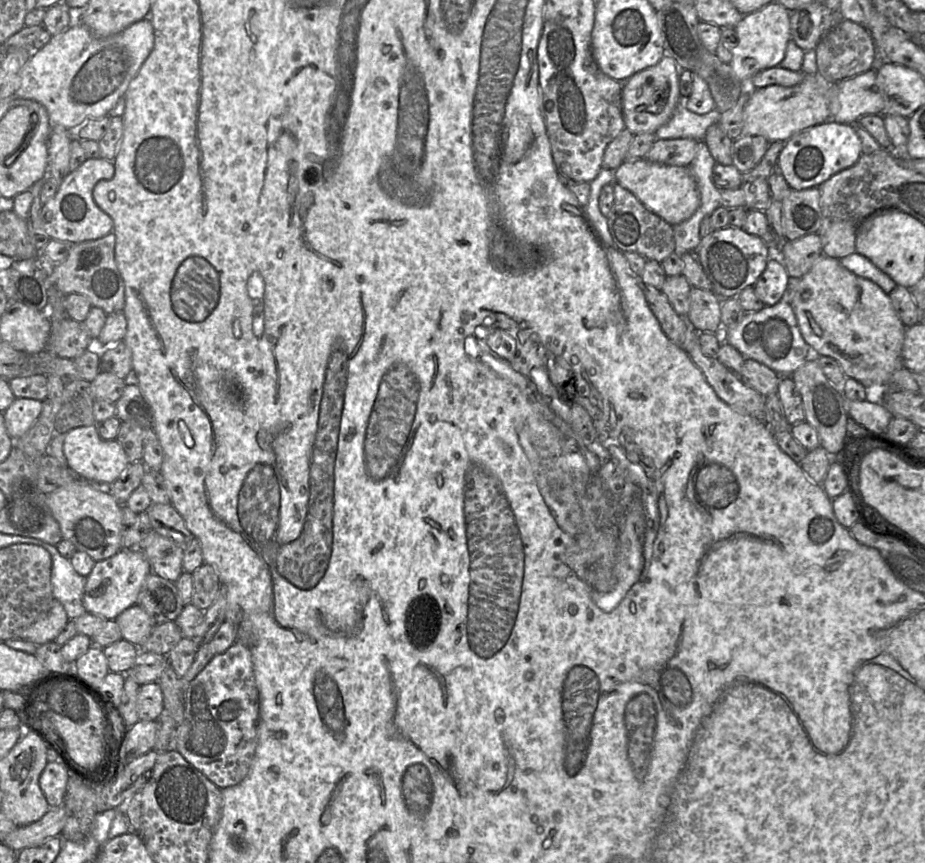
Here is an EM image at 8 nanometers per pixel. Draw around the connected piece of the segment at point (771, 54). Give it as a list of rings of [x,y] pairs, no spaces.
[[[777,2],[770,3],[760,10],[743,15],[735,30],[737,46],[729,65],[738,79],[749,86],[749,81],[755,74],[777,67],[783,61],[791,40],[790,11]]]

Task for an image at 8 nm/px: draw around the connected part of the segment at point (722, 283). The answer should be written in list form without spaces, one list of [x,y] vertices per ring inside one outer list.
[[[727,226],[702,238],[696,250],[696,256],[704,273],[715,288],[720,299],[737,298],[747,287],[753,287],[764,272],[772,252],[758,236],[744,231],[742,228]]]

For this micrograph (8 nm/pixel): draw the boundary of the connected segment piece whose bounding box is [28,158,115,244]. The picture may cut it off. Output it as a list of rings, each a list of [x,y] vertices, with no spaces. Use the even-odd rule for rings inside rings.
[[[88,158],[61,183],[57,194],[50,199],[34,221],[28,221],[36,233],[46,233],[52,239],[72,244],[105,237],[114,230],[112,218],[94,201],[93,190],[100,180],[110,180],[115,175],[113,161]]]

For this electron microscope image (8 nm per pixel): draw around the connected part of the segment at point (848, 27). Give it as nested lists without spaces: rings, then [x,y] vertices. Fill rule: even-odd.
[[[839,19],[815,48],[818,73],[830,82],[839,82],[873,69],[876,46],[868,30],[853,21]]]

